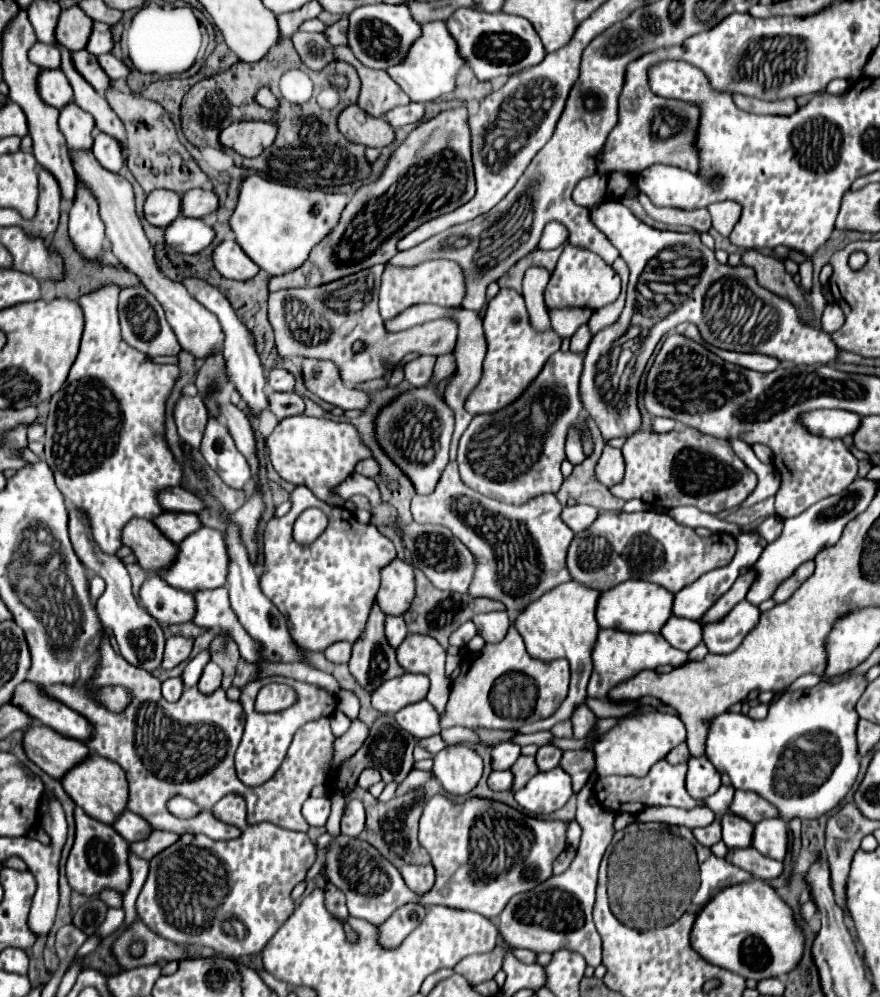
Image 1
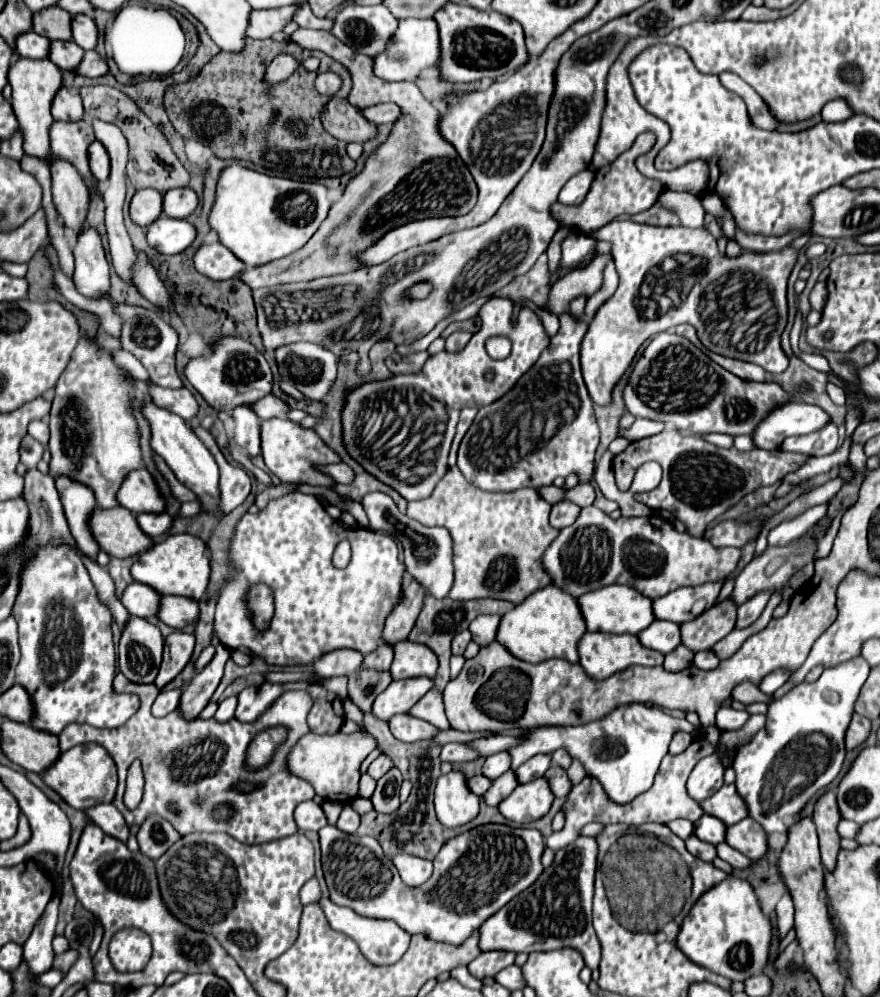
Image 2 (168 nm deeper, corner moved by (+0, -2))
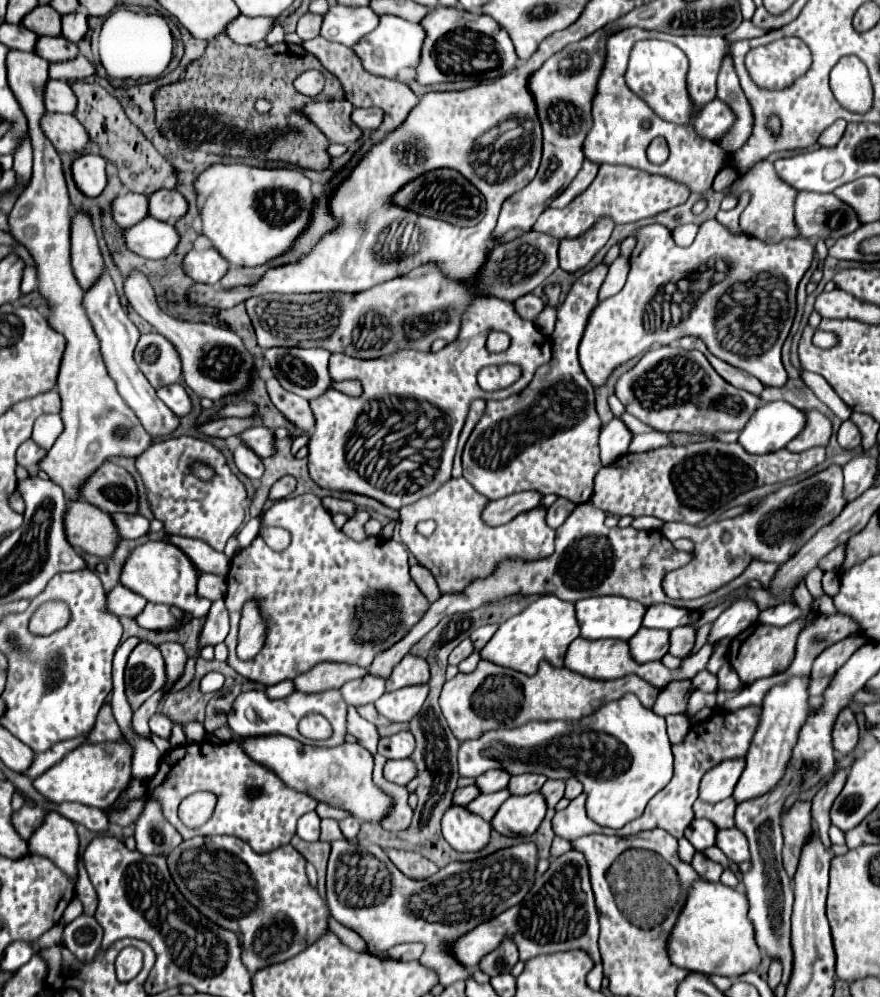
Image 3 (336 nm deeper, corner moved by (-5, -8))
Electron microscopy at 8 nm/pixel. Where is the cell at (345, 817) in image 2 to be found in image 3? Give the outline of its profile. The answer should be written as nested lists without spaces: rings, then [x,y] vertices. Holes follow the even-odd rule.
[[[343,818],[341,822],[339,822],[339,828],[341,828],[341,832],[343,832],[343,836],[347,838],[347,840],[355,840],[357,838],[357,832],[359,832],[359,828],[361,828],[361,822],[357,820],[357,818]]]

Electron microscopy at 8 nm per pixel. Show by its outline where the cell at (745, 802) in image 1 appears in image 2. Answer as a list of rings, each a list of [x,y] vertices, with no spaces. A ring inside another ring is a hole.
[[[724,784],[714,796],[702,800],[700,806],[704,808],[704,812],[720,818],[728,826],[748,818],[748,806],[744,806],[744,800],[740,798],[740,794],[736,794],[734,784]]]

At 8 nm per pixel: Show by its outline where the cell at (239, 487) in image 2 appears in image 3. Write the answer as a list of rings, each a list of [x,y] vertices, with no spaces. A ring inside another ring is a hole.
[[[179,436],[157,442],[137,458],[135,468],[143,478],[149,508],[153,516],[163,522],[165,532],[199,538],[217,552],[223,552],[229,536],[241,528],[245,516],[243,502],[247,498],[245,486],[231,472],[221,450],[217,450],[211,442],[193,436]],[[197,460],[213,468],[213,480],[197,480],[197,476],[189,472]]]

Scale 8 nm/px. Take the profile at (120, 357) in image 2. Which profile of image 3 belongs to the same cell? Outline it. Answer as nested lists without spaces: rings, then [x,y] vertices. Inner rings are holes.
[[[171,384],[171,386],[163,386],[157,390],[157,396],[159,400],[165,402],[165,406],[169,410],[173,410],[179,418],[189,414],[191,410],[191,398],[189,394],[185,392],[185,388],[181,384]]]

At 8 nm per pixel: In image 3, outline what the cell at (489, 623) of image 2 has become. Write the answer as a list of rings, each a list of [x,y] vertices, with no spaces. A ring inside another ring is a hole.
[[[489,624],[489,626],[477,628],[477,630],[471,634],[471,640],[473,640],[473,646],[475,646],[477,652],[491,640],[491,636],[497,632],[497,628],[499,628],[497,624]]]

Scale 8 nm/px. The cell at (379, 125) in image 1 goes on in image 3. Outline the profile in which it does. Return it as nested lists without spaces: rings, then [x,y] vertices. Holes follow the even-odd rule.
[[[347,100],[311,102],[303,106],[303,116],[337,144],[351,144],[361,136],[361,130],[351,122],[351,112],[353,104]]]

